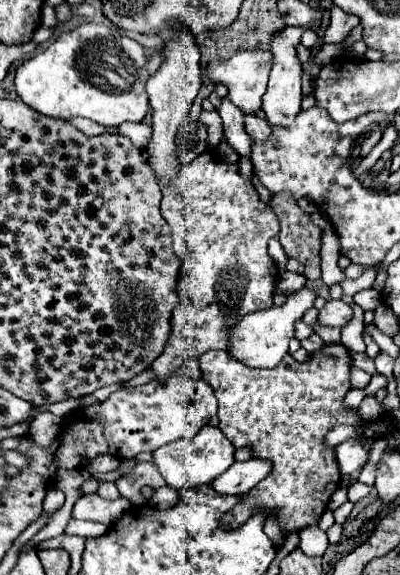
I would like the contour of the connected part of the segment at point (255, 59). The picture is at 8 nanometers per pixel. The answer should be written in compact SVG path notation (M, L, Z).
M238 51L226 63L210 63L208 75L228 87L228 97L236 107L252 115L262 107L270 67L272 55L268 51Z

